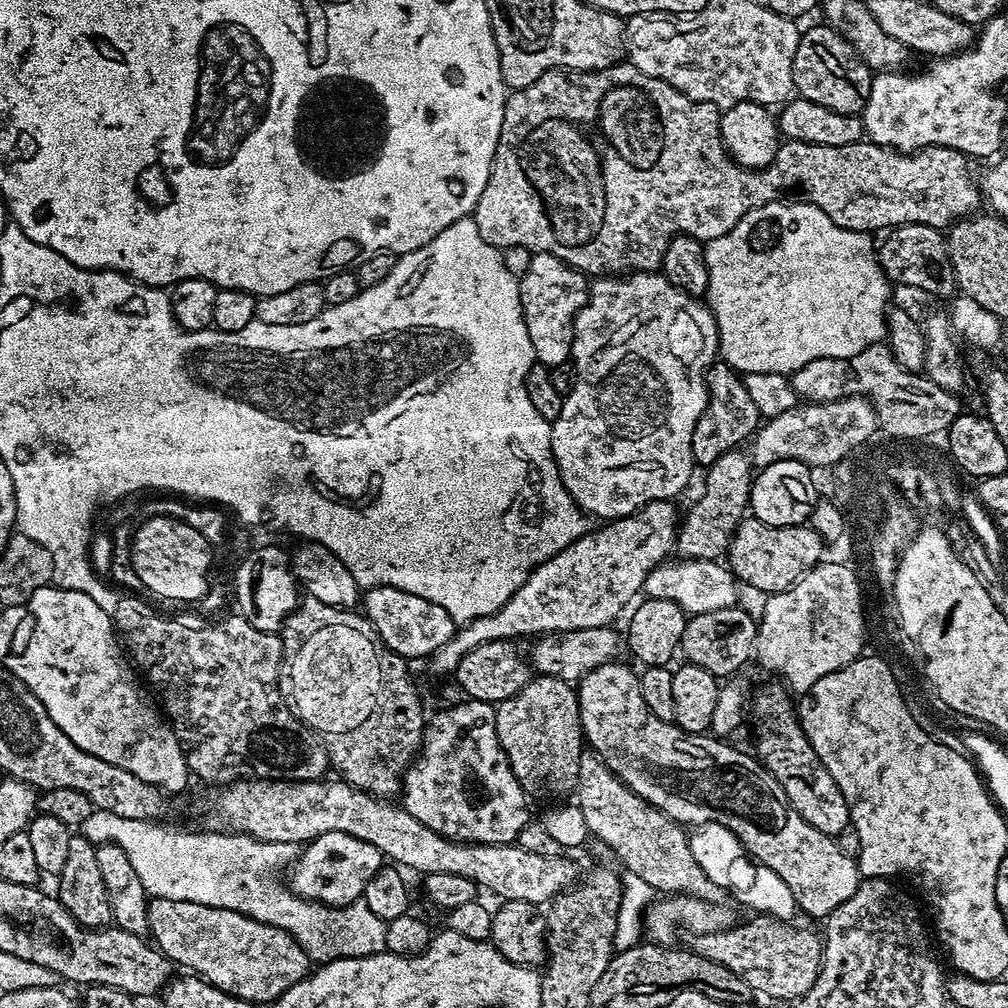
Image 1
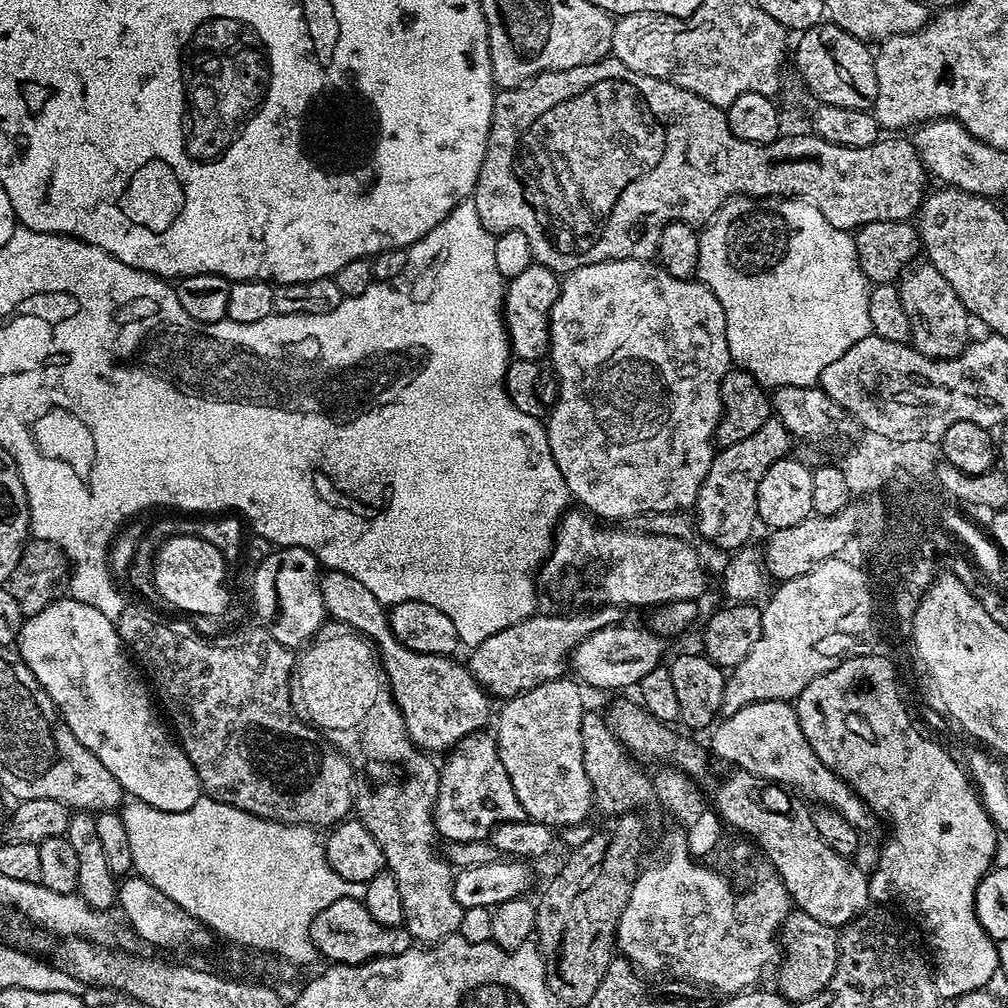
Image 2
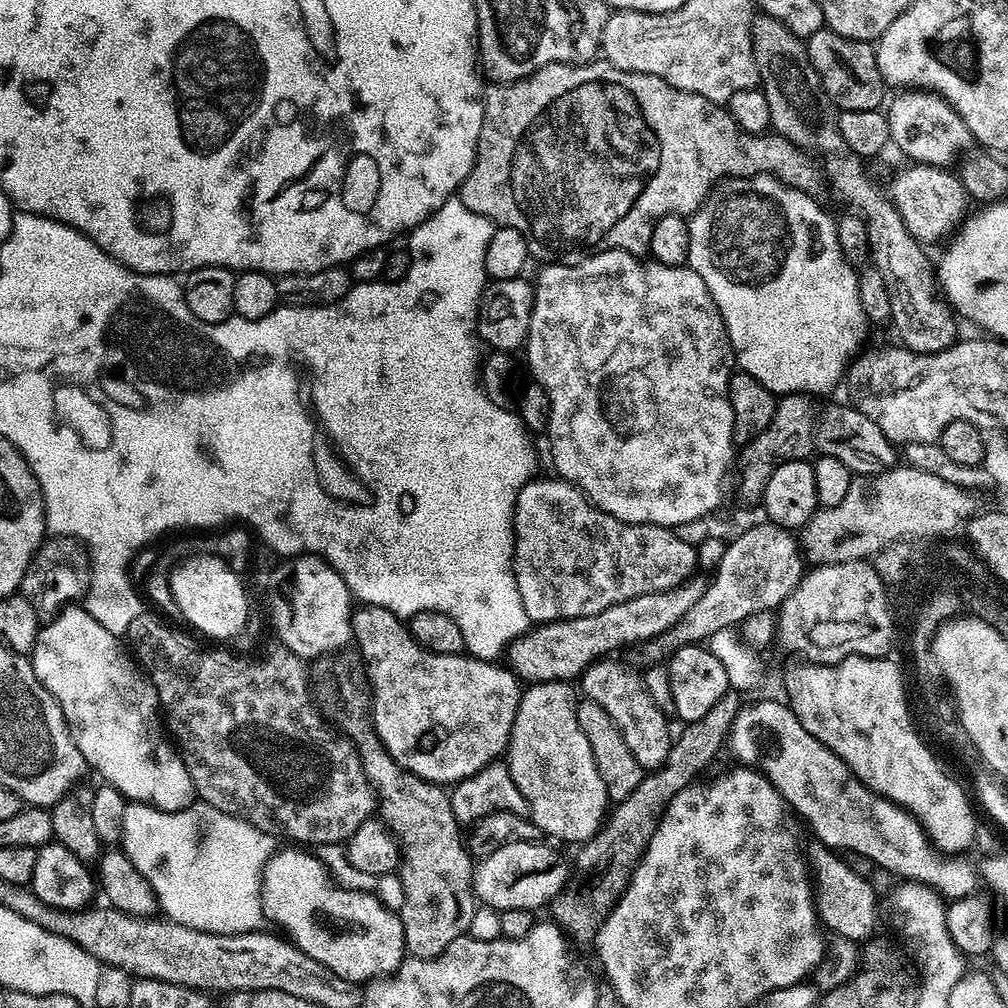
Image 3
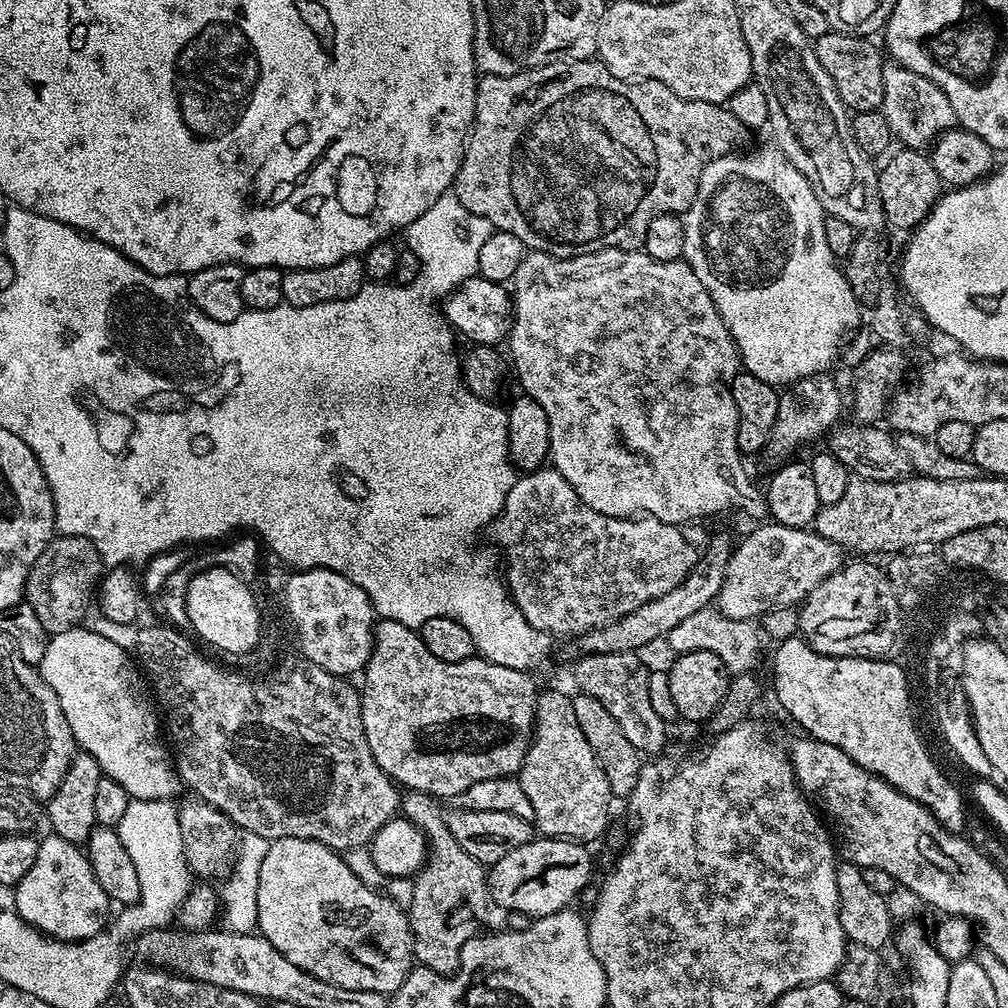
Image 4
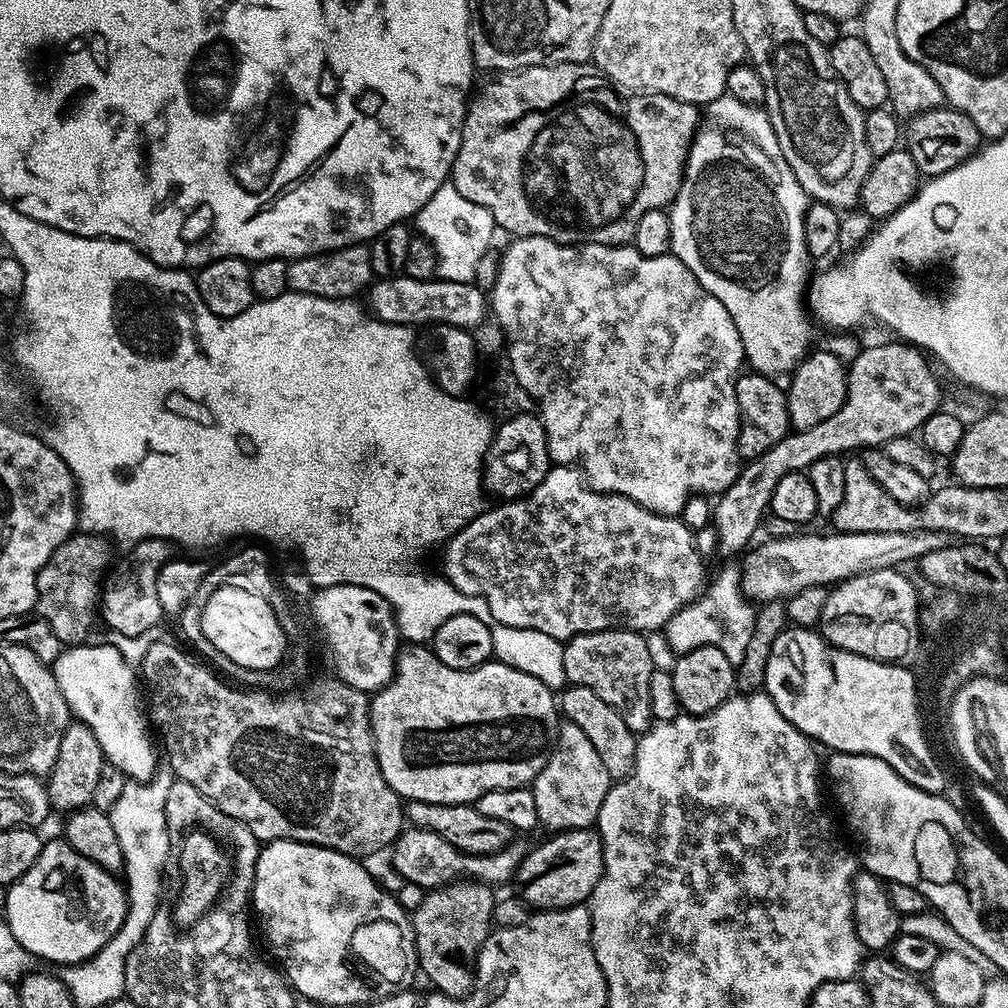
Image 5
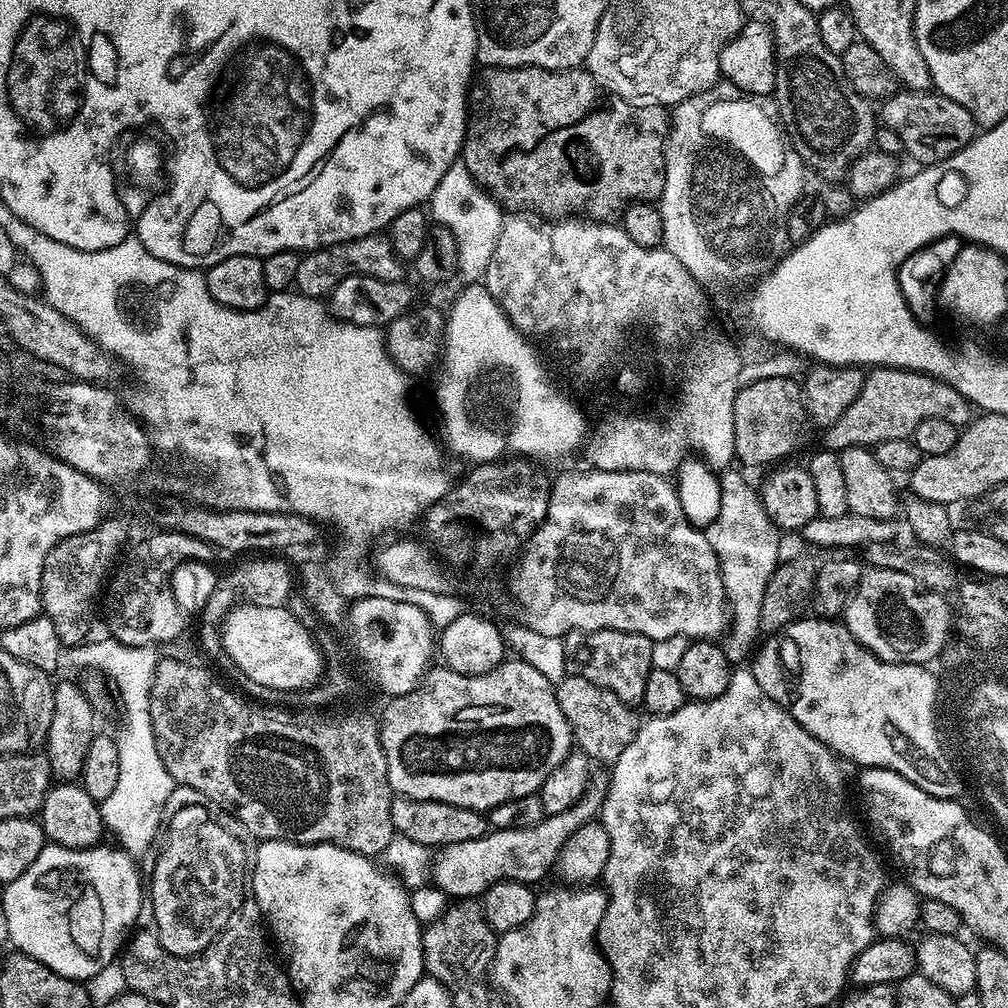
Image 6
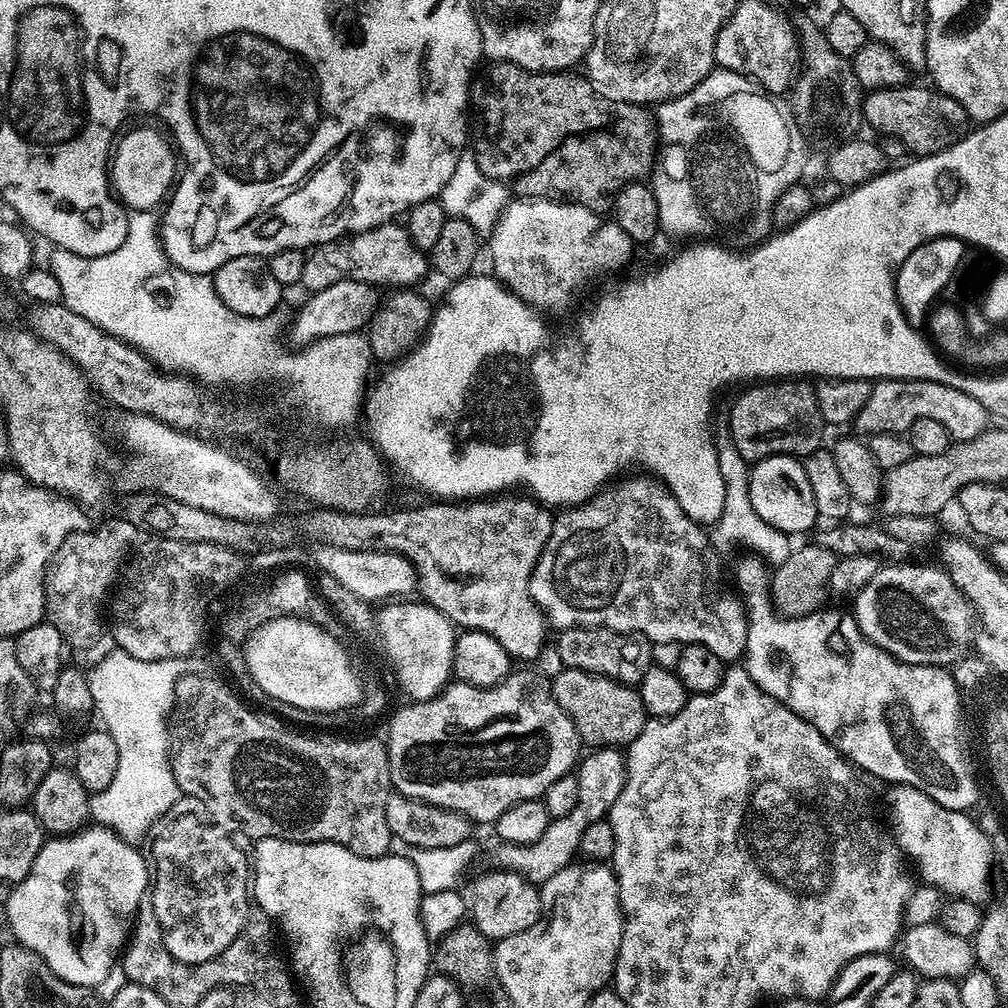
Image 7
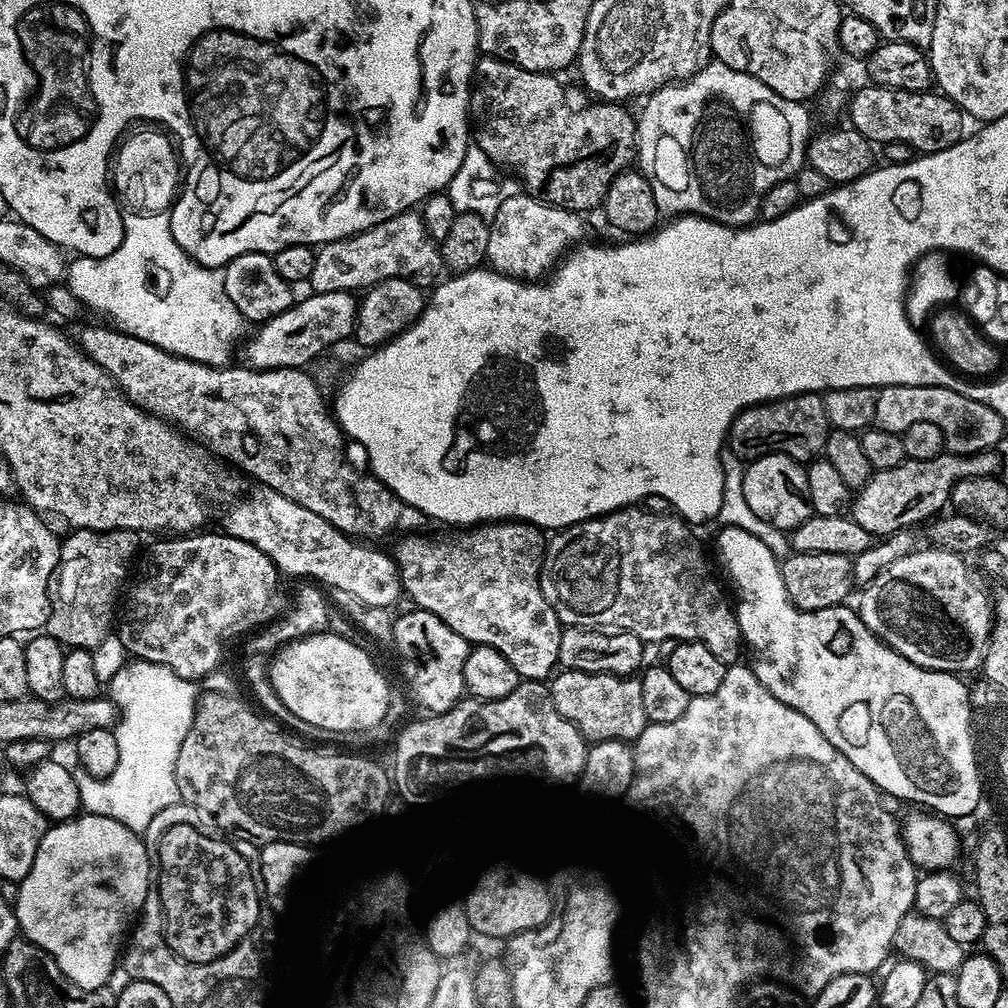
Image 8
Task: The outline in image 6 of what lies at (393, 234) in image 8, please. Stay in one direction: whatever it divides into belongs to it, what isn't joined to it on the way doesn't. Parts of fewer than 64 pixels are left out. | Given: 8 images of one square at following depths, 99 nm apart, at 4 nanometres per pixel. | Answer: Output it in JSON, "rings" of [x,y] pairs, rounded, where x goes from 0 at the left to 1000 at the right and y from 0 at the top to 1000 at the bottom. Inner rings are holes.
{"rings":[[[374,232],[371,234],[360,234],[343,239],[342,242],[324,242],[322,246],[315,246],[299,253],[296,264],[296,276],[292,283],[293,289],[301,294],[313,294],[314,296],[324,295],[344,276],[344,274],[366,274],[376,278],[401,278],[402,263],[391,252],[384,233]]]}

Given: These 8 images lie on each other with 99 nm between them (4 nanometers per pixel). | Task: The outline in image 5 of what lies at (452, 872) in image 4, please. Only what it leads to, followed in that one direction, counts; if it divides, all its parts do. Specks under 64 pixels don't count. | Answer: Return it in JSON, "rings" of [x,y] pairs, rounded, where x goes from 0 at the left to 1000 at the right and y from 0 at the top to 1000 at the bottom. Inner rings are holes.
{"rings":[[[457,871],[440,878],[439,881],[430,881],[422,884],[419,891],[419,899],[408,906],[409,925],[413,929],[413,954],[416,963],[421,964],[423,971],[429,975],[428,979],[440,988],[464,987],[470,979],[469,957],[477,938],[482,935],[484,926],[489,924],[490,914],[488,905],[492,901],[493,890],[488,889],[489,882],[485,878],[478,877],[474,873]]]}

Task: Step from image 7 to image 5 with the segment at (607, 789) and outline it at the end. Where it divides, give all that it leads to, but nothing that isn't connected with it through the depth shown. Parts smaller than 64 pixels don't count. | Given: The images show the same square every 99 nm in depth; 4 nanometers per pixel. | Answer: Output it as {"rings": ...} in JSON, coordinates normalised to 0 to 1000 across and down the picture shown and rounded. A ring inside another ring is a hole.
{"rings":[[[405,819],[393,830],[393,836],[388,838],[388,843],[391,859],[399,867],[402,875],[428,883],[439,881],[440,878],[457,871],[474,873],[485,879],[507,874],[511,870],[514,859],[520,854],[522,841],[515,835],[509,835],[490,847],[475,849],[454,844],[450,839],[446,839],[446,835],[442,835],[442,831],[435,831],[435,827],[427,823]]]}

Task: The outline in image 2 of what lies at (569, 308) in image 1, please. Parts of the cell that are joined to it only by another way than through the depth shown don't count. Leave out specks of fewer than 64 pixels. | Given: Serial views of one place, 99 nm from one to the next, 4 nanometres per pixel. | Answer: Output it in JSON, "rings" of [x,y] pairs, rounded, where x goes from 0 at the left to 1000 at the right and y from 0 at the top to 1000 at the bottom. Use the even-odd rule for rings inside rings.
{"rings":[[[531,260],[527,261],[518,272],[503,279],[499,312],[509,354],[536,359],[544,353],[544,313],[556,291],[556,283],[553,271]]]}

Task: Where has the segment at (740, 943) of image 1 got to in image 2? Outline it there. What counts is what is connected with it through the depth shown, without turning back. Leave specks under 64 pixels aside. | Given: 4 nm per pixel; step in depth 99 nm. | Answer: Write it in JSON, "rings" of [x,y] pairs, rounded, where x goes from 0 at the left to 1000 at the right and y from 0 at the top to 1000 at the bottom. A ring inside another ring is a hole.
{"rings":[[[786,903],[776,915],[772,932],[776,951],[772,957],[774,969],[771,970],[769,979],[779,992],[803,992],[823,978],[823,970],[827,970],[833,949],[830,922],[824,921],[819,915],[812,915],[812,911],[804,911],[804,907]]]}

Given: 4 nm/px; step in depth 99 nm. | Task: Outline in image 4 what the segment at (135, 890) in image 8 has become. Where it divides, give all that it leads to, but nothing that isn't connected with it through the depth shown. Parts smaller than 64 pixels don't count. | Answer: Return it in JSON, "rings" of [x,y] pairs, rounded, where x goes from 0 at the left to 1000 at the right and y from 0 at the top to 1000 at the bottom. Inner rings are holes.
{"rings":[[[51,827],[45,829],[40,833],[34,859],[30,859],[26,871],[22,871],[22,875],[14,881],[14,904],[27,917],[55,933],[90,933],[104,924],[106,918],[103,916],[107,913],[109,894],[105,883],[97,879],[97,871],[93,871],[86,848],[76,838]]]}

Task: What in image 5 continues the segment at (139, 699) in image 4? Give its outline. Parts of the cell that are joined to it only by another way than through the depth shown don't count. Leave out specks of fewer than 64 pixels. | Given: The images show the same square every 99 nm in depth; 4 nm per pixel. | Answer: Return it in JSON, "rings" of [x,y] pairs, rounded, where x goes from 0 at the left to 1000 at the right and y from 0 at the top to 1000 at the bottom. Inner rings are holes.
{"rings":[[[72,639],[64,642],[56,658],[51,660],[54,673],[58,677],[58,685],[62,685],[62,692],[65,692],[67,705],[78,717],[89,720],[93,732],[97,732],[97,740],[101,740],[104,755],[123,767],[124,771],[135,776],[151,773],[157,765],[155,746],[151,743],[149,714],[145,709],[145,698],[141,693],[141,683],[137,671],[133,668],[132,660],[122,651],[112,639]]]}

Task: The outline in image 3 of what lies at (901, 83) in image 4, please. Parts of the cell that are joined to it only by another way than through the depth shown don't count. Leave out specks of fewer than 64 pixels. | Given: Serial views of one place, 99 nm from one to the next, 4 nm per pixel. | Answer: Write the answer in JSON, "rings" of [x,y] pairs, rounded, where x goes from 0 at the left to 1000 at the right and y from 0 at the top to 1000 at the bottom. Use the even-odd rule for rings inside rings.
{"rings":[[[897,89],[880,104],[879,114],[883,121],[884,142],[902,160],[922,163],[928,167],[940,167],[949,162],[951,151],[959,152],[966,140],[958,121],[935,96],[920,89]]]}

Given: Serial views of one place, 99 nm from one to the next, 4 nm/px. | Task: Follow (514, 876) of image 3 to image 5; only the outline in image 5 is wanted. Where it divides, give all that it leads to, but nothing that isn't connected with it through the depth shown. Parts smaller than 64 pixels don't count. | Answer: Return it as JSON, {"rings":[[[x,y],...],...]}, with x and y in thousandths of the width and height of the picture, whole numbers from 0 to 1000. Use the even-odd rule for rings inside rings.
{"rings":[[[584,821],[569,822],[567,824],[553,824],[545,828],[532,842],[521,844],[520,854],[514,859],[510,873],[516,876],[518,892],[521,897],[532,903],[545,901],[563,901],[566,897],[579,897],[591,882],[595,868],[599,862],[599,840],[595,834],[594,824]]]}

